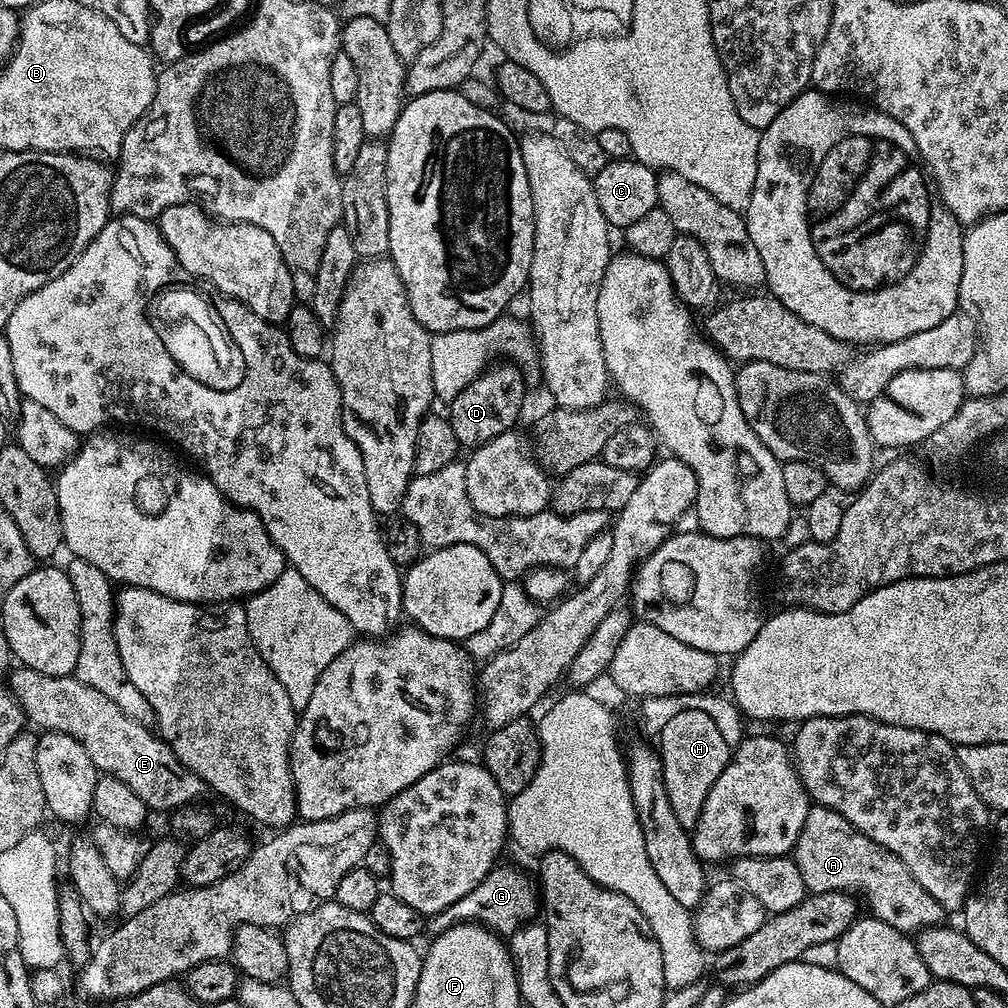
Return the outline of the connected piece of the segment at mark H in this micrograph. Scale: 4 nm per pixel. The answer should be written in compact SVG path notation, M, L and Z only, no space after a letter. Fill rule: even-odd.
M682 710L682 714L674 714L674 718L670 718L666 726L662 726L658 743L666 798L670 798L670 806L678 822L682 822L684 828L695 829L702 814L702 806L706 806L706 798L714 782L718 782L722 770L726 770L733 749L726 742L726 738L722 738L714 718L710 718L710 714L702 710Z

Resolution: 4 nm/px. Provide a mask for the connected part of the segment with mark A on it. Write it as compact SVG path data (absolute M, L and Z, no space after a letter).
M819 806L809 807L808 817L802 826L802 834L798 834L798 842L794 849L794 859L798 870L802 874L802 882L807 886L809 893L813 892L847 892L855 894L868 903L868 908L875 919L886 922L894 926L894 930L905 934L915 934L921 928L934 928L945 919L946 913L943 906L938 903L933 896L910 874L906 862L898 858L888 848L880 844L875 844L866 834L862 834L842 814L838 814L832 808L822 808Z

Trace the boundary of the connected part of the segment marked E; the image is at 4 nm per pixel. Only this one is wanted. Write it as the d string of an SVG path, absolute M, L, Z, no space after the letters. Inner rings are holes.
M23 666L17 667L15 672L16 681L11 681L10 687L12 695L16 697L25 717L31 723L33 720L37 724L37 726L35 725L37 729L44 732L70 734L70 738L82 742L86 754L90 754L90 762L94 762L97 773L107 774L126 782L126 786L130 786L130 790L134 790L134 794L138 794L138 798L142 798L142 802L153 813L168 812L171 808L183 809L195 803L197 801L195 799L203 791L205 792L204 780L198 778L177 758L174 750L165 740L160 739L152 728L134 722L134 718L126 718L126 714L122 714L122 709L114 702L110 702L110 698L106 698L106 694L94 690L94 686L86 686L86 682L79 680L75 674L43 676Z

